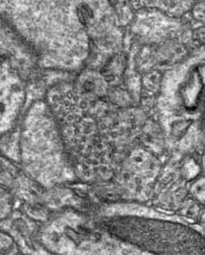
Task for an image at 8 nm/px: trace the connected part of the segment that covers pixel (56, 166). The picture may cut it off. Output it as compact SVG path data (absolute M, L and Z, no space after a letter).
M44 100L35 101L24 117L20 136L20 157L19 170L37 182L43 190L78 181L56 119Z

